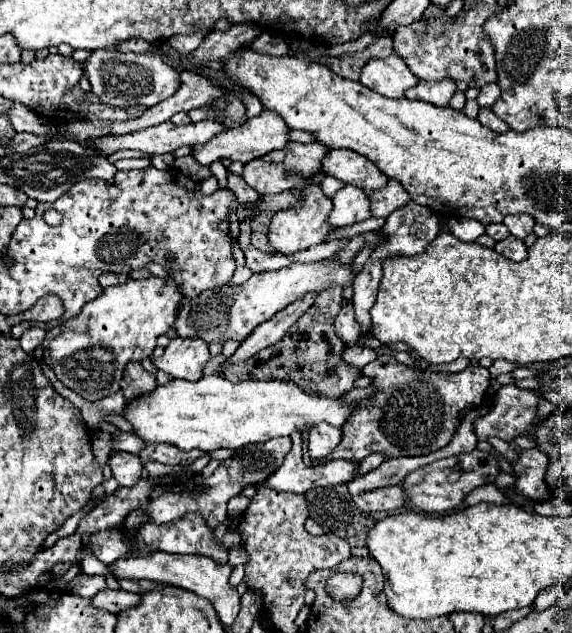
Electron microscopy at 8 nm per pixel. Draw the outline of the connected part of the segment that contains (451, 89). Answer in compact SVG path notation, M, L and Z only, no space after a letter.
M451 78L439 80L439 82L419 82L417 86L409 88L405 92L405 98L409 100L423 100L435 106L449 106L449 100L455 94L455 82Z

